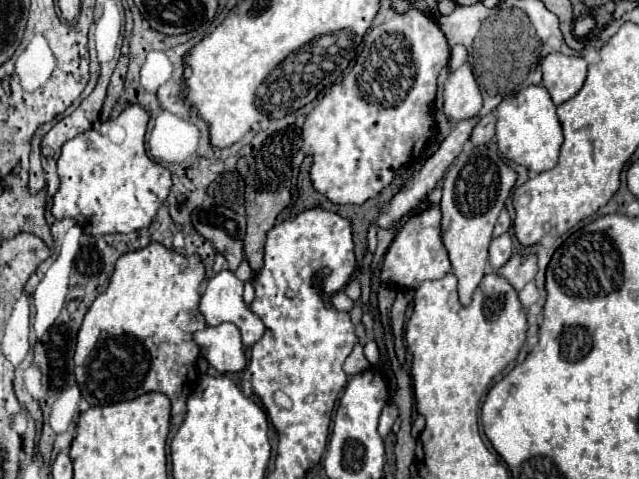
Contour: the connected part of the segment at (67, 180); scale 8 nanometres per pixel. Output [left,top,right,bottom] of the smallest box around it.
[52,105,170,235]

